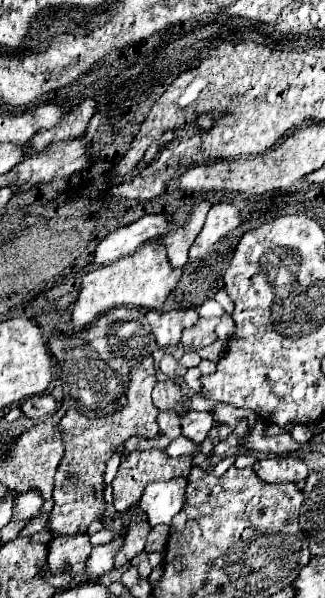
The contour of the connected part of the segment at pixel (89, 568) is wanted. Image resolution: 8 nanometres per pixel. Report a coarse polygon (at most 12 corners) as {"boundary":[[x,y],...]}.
{"boundary":[[124,536],[92,548],[86,572],[90,582],[112,571],[112,556],[120,550]]}

